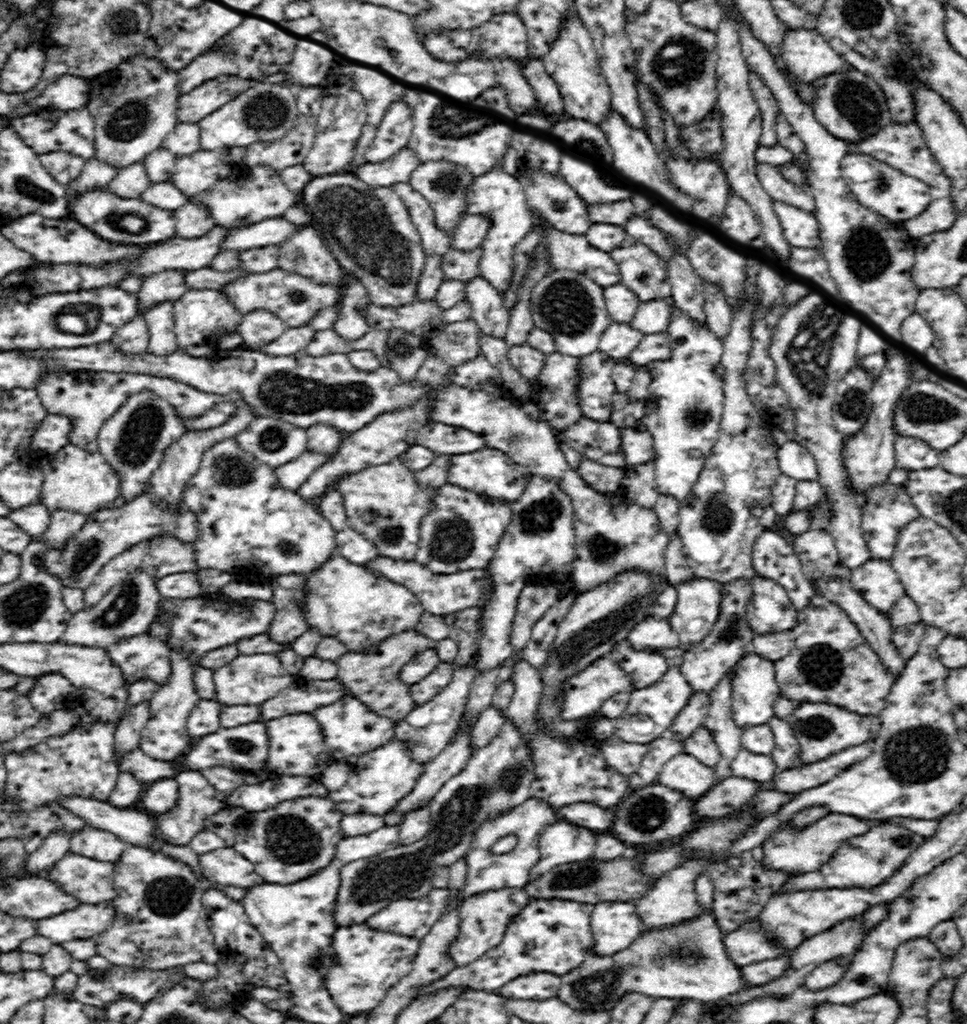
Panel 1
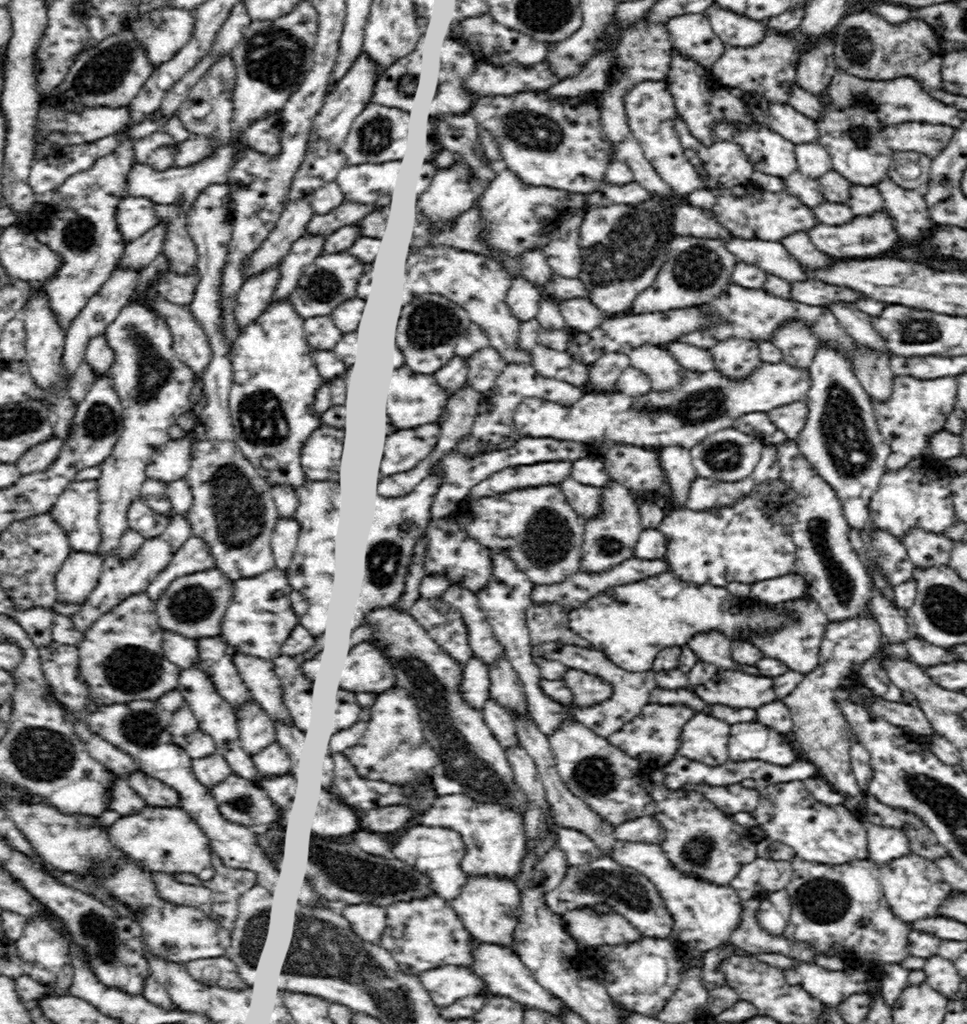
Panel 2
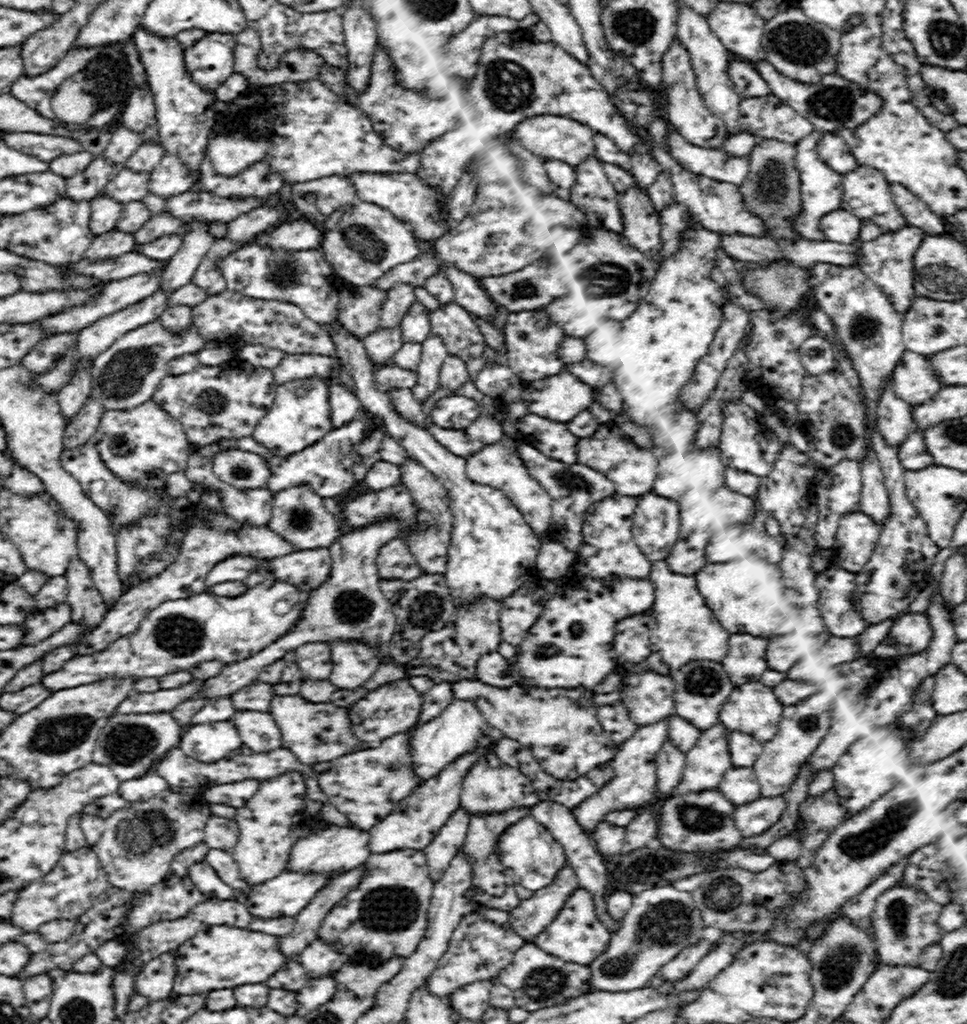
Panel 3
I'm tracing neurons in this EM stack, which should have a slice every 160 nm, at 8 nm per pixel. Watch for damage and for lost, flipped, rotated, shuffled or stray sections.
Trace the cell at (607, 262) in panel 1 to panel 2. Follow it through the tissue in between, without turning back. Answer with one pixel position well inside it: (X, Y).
(478, 285)

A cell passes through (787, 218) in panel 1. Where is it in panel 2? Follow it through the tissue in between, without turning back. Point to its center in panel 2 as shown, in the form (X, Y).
(135, 215)

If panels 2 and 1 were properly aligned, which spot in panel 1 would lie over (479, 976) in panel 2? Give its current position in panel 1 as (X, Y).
(503, 972)

